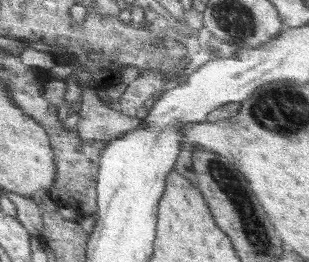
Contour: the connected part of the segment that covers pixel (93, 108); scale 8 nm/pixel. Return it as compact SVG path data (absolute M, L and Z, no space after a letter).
M86 88L82 92L77 129L83 142L112 141L119 135L144 125L144 119L129 117L110 108L96 92L97 89L93 88Z

